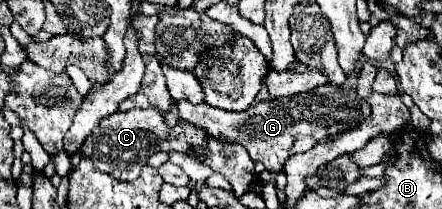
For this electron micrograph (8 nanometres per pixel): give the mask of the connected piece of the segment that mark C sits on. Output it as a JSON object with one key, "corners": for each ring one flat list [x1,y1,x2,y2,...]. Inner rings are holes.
{"corners":[[148,108,148,110,128,110,128,112,114,112,112,116,104,118,96,130,92,130,92,134,88,136,88,140,82,144,82,156,90,156,92,164,114,176,116,180,122,180,122,182,132,182,134,178,138,178,138,168,144,168,146,160,164,150,164,152,170,152,170,150,176,150,176,152,182,152,182,154,188,154,190,158,192,156,192,148,198,150,196,154,196,160,200,162,200,158,204,156,204,148,206,148,206,132,202,132,200,128,192,126,192,124,186,124,186,122,178,122,176,126,168,128,164,124,164,116,162,112,154,110,154,108]]}

